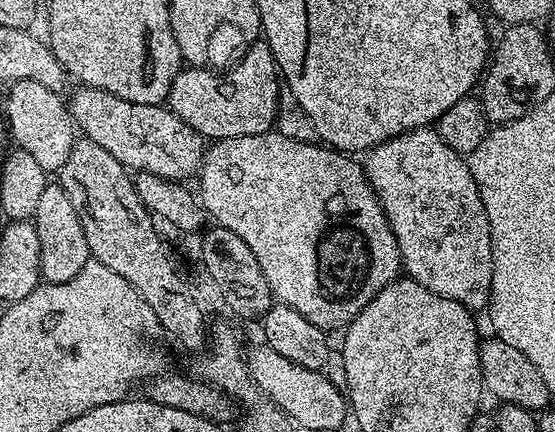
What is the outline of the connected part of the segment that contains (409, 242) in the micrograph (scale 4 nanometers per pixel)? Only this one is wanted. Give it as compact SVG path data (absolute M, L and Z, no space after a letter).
M435 128L407 130L404 134L386 139L368 150L363 155L362 167L373 192L376 193L376 199L380 202L388 226L392 229L392 235L400 253L403 273L407 277L413 278L418 284L422 284L422 288L430 288L430 292L434 292L438 296L446 296L446 300L458 300L458 304L462 304L467 310L483 311L488 305L488 297L492 291L492 241L490 240L490 224L486 220L486 208L482 208L482 196L478 192L478 184L470 172L465 155L454 152L454 148L450 148L450 144L446 144L446 140L442 140L442 136Z

